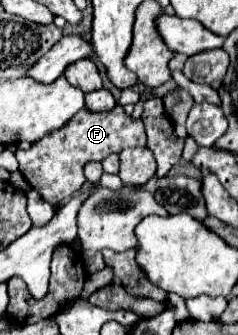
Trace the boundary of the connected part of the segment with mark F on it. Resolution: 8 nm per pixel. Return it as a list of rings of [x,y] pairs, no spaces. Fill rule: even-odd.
[[[116,104],[108,112],[90,112],[82,108],[68,124],[64,124],[56,134],[46,136],[44,142],[32,144],[28,150],[16,150],[16,158],[20,164],[20,174],[46,202],[52,206],[60,204],[64,198],[70,198],[80,186],[86,182],[82,168],[90,160],[102,160],[108,154],[120,154],[126,148],[144,148],[146,146],[146,130],[140,118],[132,118],[124,112],[120,104]]]

